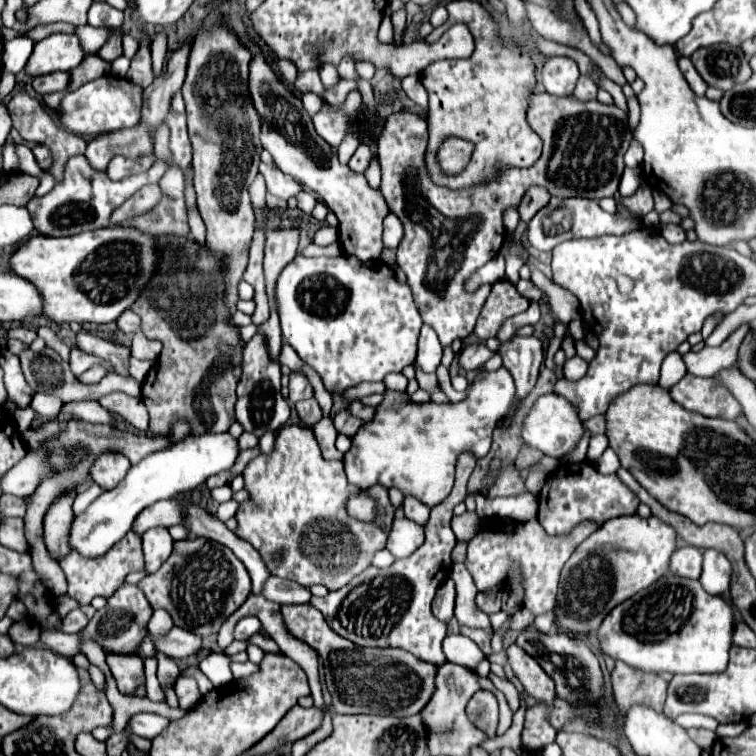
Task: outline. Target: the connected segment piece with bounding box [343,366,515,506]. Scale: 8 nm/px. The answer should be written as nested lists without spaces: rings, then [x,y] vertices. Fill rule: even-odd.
[[[505,366],[499,370],[479,370],[475,380],[471,382],[465,400],[461,402],[429,402],[429,404],[415,404],[411,402],[407,392],[397,390],[385,390],[383,402],[375,408],[375,416],[369,422],[363,422],[357,434],[351,438],[353,444],[349,452],[343,456],[347,480],[357,488],[369,488],[375,484],[381,484],[385,488],[399,488],[405,496],[419,498],[427,506],[435,506],[443,502],[443,498],[449,496],[453,488],[453,476],[455,476],[455,462],[457,454],[461,450],[471,450],[475,456],[483,458],[491,448],[491,436],[495,430],[495,424],[509,412],[511,400],[515,394],[513,378]]]

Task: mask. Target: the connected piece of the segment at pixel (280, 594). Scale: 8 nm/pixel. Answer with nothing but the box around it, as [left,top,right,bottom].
[263,576,311,604]

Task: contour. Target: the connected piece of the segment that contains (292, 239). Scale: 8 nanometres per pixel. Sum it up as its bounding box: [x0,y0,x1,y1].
[265,228,299,300]

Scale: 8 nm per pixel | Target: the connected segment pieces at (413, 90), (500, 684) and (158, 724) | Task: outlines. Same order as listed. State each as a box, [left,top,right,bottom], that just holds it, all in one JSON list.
[[401,76,427,110],[489,672,519,712],[129,712,169,740]]

